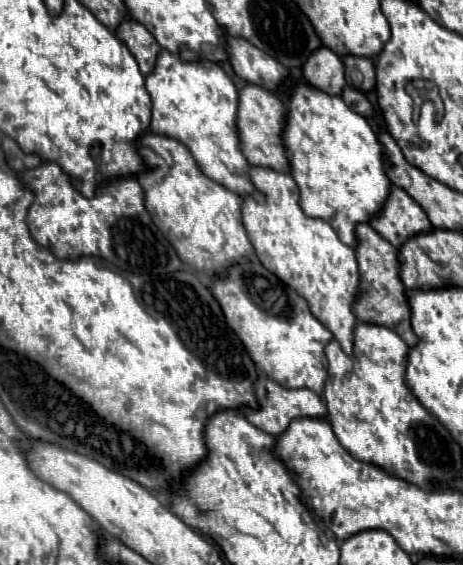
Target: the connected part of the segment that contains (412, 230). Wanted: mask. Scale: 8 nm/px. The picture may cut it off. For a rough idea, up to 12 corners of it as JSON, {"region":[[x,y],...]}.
{"region":[[392,186],[372,228],[400,248],[430,232],[418,202]]}

